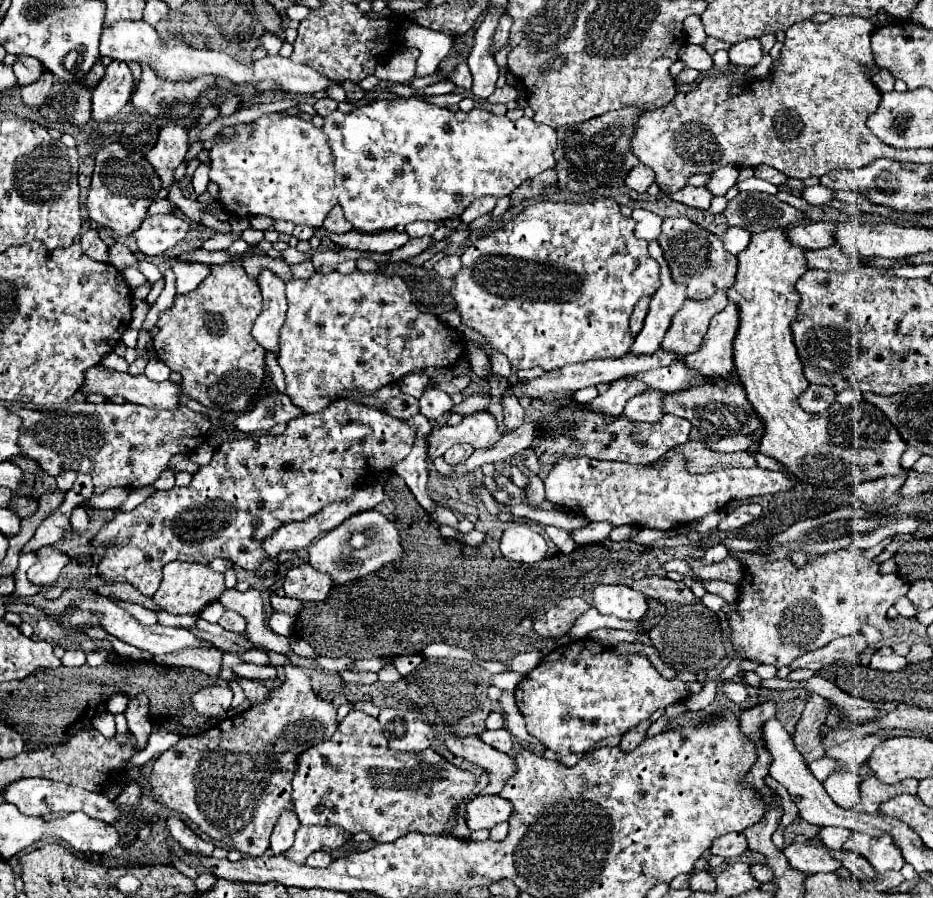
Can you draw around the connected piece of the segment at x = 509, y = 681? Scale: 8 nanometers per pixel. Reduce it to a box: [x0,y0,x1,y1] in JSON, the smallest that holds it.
[490,671,523,692]

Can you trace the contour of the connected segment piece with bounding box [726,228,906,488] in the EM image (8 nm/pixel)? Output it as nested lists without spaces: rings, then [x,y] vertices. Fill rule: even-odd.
[[[786,228],[768,230],[754,234],[750,246],[738,256],[734,284],[726,292],[740,316],[734,338],[736,376],[764,420],[766,436],[758,452],[776,458],[800,482],[824,488],[844,488],[864,480],[900,474],[904,472],[900,466],[900,456],[906,450],[904,440],[870,402],[862,400],[852,406],[834,402],[820,414],[800,410],[798,396],[806,390],[808,382],[802,374],[790,324],[800,316],[800,294],[794,286],[806,270],[804,250],[788,242]]]

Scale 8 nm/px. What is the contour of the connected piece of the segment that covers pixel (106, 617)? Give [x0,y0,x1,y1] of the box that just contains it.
[72,596,210,654]

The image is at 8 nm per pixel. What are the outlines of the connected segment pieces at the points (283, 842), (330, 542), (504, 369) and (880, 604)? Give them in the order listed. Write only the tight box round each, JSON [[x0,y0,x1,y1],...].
[[270,812,300,856],[308,510,402,584],[488,350,512,378],[726,548,910,668]]

